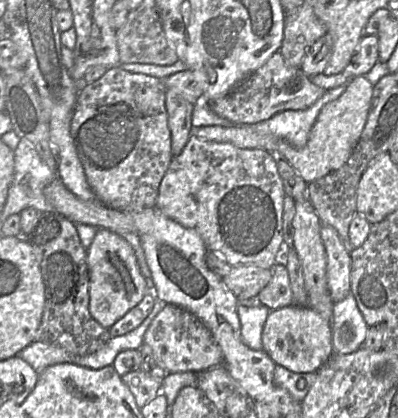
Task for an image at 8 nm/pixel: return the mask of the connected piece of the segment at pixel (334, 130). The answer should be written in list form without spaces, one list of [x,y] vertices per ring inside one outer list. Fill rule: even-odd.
[[[364,75],[351,78],[345,91],[336,100],[322,107],[304,147],[295,147],[270,132],[257,132],[250,124],[192,127],[191,135],[208,141],[231,143],[239,148],[264,149],[286,160],[306,183],[310,183],[339,169],[350,157],[367,121],[373,86]]]

